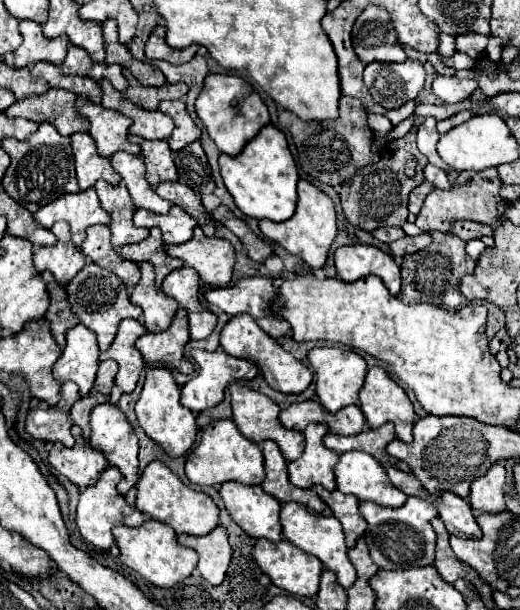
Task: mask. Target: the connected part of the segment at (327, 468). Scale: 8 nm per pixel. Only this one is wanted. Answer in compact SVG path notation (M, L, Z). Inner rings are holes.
M322 423L308 425L304 429L306 449L296 461L288 463L288 475L296 487L308 489L314 485L322 485L330 491L336 489L334 465L338 463L340 455L322 445L322 437L326 433L328 433L328 427Z

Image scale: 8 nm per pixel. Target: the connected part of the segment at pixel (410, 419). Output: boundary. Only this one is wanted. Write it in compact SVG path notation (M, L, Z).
M372 367L366 383L360 389L360 409L370 427L380 427L388 421L396 425L396 437L404 443L412 441L412 427L416 421L412 403L404 389L394 383L380 367Z

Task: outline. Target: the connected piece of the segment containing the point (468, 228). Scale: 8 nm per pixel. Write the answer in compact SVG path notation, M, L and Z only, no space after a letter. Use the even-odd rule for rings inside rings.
M454 220L451 223L451 228L452 232L465 242L494 234L490 226L469 220Z

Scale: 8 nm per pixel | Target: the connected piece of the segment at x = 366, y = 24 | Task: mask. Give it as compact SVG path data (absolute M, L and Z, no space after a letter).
M370 7L366 9L354 23L354 29L352 29L352 45L354 45L354 51L358 55L358 59L368 65L368 63L374 63L374 61L380 61L380 63L402 63L406 59L405 51L402 51L398 39L395 37L395 33L390 34L390 17L384 9L378 9L378 7Z

